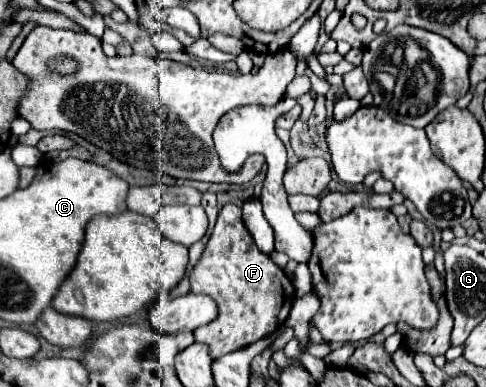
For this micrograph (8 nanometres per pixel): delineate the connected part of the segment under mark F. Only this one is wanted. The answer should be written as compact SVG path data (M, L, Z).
M232 202L222 206L204 252L190 274L190 286L192 292L206 294L218 304L218 316L208 326L194 330L196 342L208 344L214 360L278 330L288 318L296 298L290 278L268 254L258 250L242 222L242 208Z

